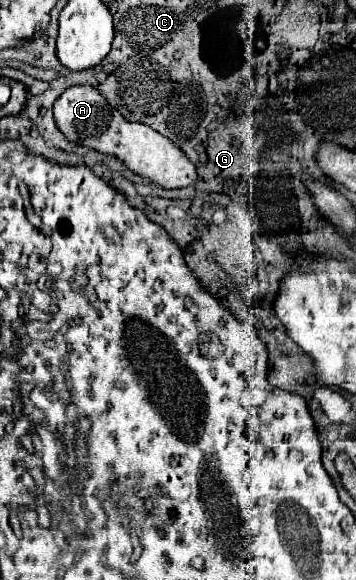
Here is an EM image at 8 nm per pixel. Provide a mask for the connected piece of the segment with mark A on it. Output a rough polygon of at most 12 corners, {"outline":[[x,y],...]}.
{"outline":[[95,87],[65,89],[67,141],[121,159],[161,189],[189,187],[193,163]]}

